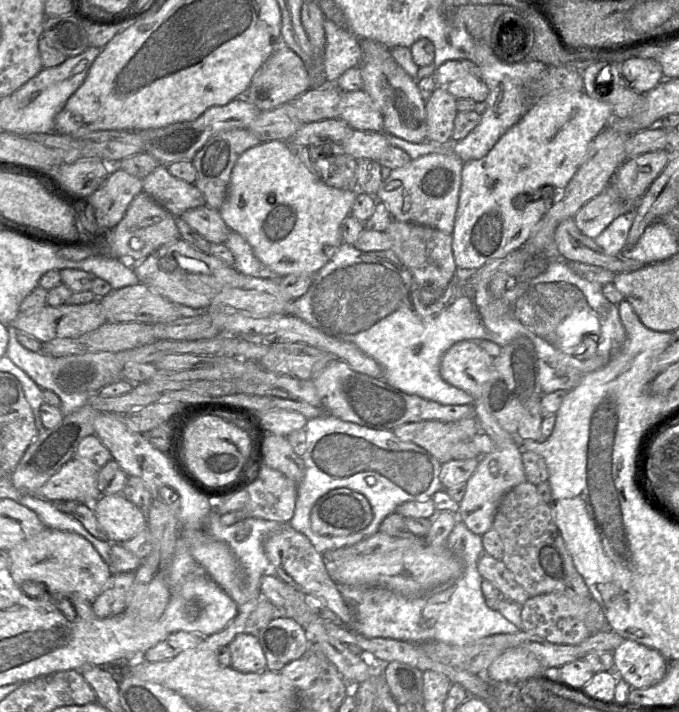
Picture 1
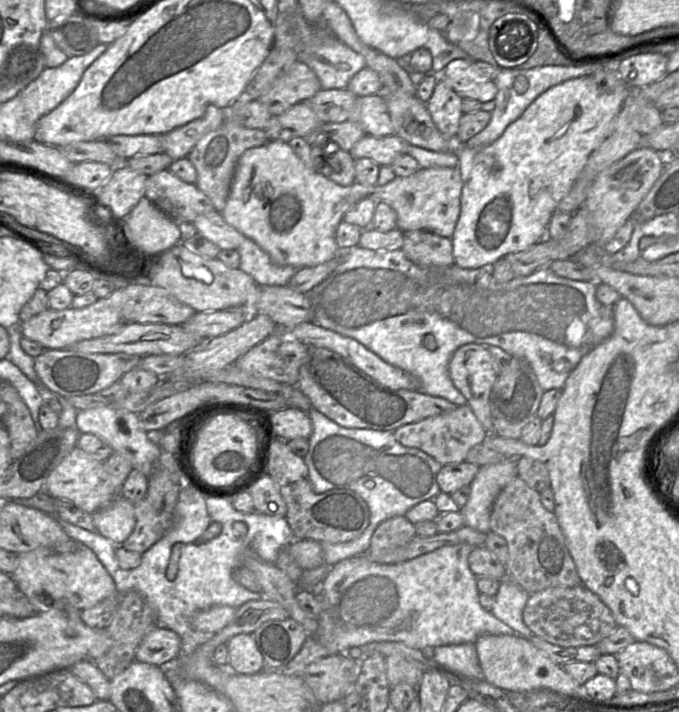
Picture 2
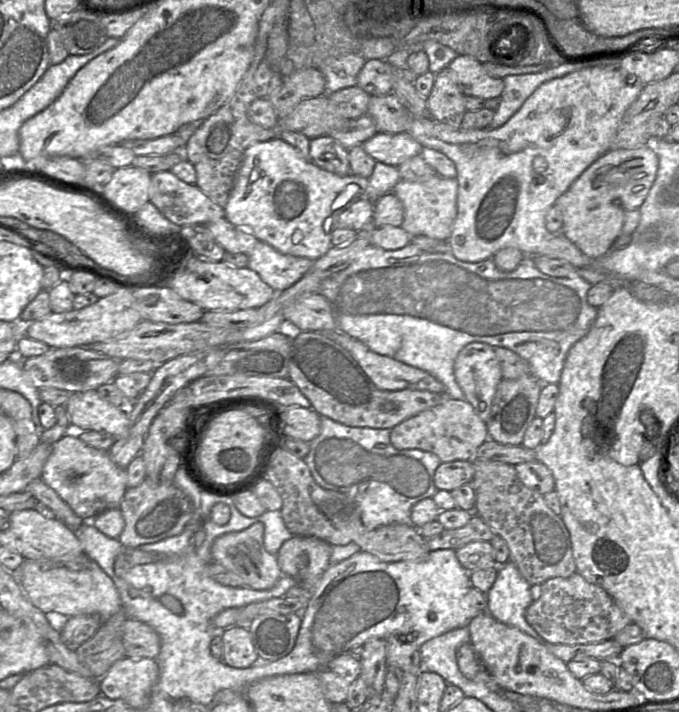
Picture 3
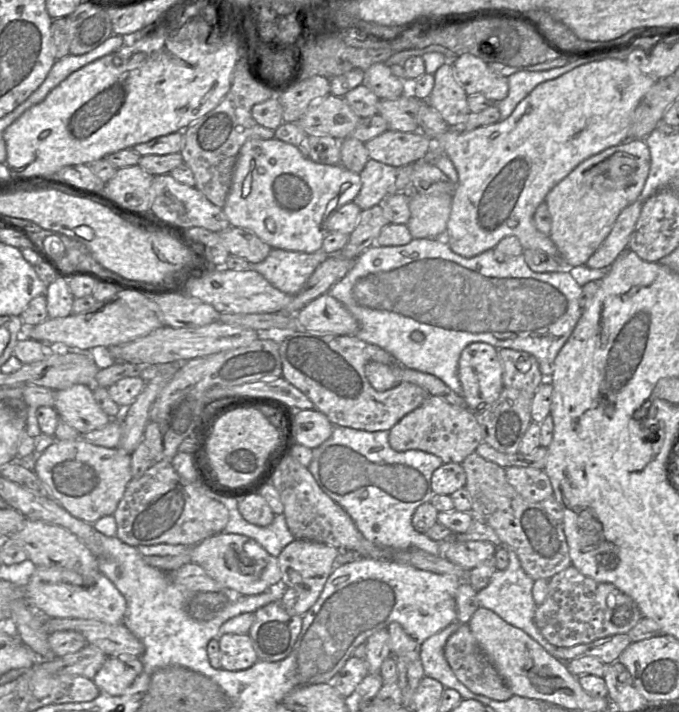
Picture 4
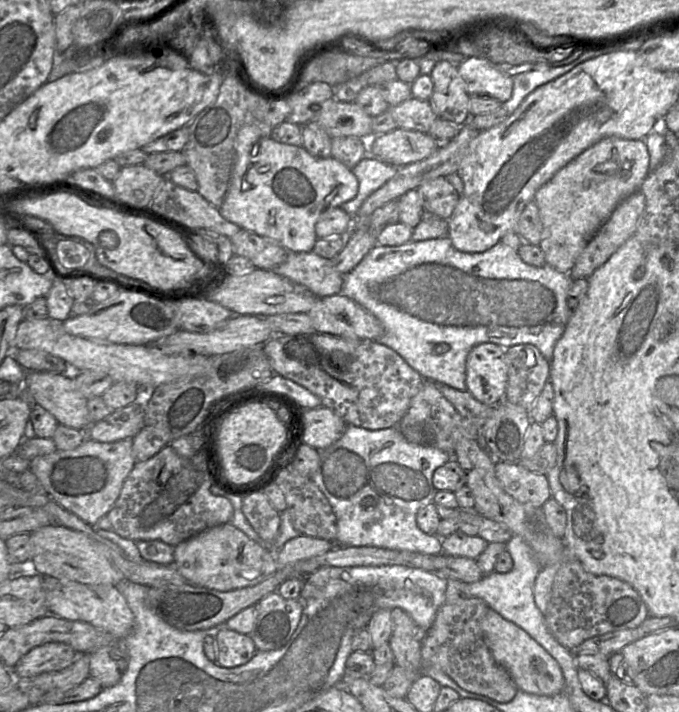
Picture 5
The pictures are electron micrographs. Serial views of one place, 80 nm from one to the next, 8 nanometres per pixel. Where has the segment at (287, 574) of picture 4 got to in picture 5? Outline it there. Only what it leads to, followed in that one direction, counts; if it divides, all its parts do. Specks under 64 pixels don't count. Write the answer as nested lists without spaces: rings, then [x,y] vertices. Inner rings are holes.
[[[300,535],[289,540],[275,553],[278,567],[309,559],[328,552],[332,543],[327,540]]]

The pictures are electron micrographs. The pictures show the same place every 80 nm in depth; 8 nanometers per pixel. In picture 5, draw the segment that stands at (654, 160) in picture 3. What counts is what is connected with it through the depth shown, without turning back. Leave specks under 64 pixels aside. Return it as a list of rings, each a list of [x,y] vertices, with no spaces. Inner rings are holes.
[[[606,137],[599,140],[558,170],[536,191],[533,199],[537,204],[542,223],[539,247],[544,253],[545,265],[559,272],[569,273],[575,260],[595,233],[607,221],[621,201],[640,190],[640,186],[649,172],[650,155],[645,141],[617,137]]]

